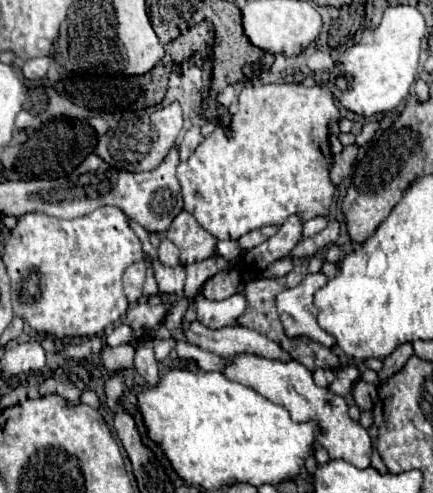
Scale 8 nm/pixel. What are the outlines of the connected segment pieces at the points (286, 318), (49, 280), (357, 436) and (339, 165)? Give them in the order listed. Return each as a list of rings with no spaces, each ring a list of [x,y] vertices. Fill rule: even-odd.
[[[307,274],[307,278],[295,286],[287,288],[277,296],[277,312],[281,316],[287,336],[309,336],[323,346],[335,346],[335,338],[329,336],[317,324],[317,308],[313,306],[313,294],[319,290],[327,278],[323,274]]]
[[[101,206],[95,212],[73,218],[59,220],[47,214],[25,214],[19,218],[17,226],[11,230],[5,242],[3,262],[13,284],[13,312],[21,316],[33,330],[47,332],[61,338],[69,336],[95,336],[101,334],[107,324],[117,324],[127,312],[127,296],[123,292],[123,272],[133,262],[143,258],[141,244],[133,230],[129,228],[125,212],[113,206]]]
[[[237,354],[237,356],[227,358],[227,366],[225,366],[223,374],[229,380],[237,380],[237,382],[257,390],[271,402],[283,406],[295,422],[315,422],[319,428],[317,442],[329,452],[331,458],[347,460],[349,464],[353,464],[357,468],[371,466],[373,442],[371,442],[371,436],[367,434],[367,430],[359,422],[353,422],[349,418],[347,402],[341,396],[337,396],[329,388],[321,388],[313,382],[311,372],[301,362],[269,360],[269,358],[257,356],[257,354]]]
[[[347,146],[343,148],[341,154],[333,156],[333,162],[331,162],[331,182],[333,184],[339,184],[343,178],[351,176],[358,151],[358,146]]]

